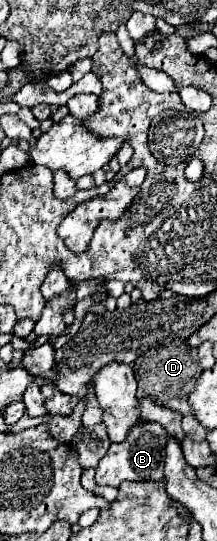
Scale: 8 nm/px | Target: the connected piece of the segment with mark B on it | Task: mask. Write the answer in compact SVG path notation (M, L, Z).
M146 420L138 422L136 426L130 428L126 440L120 444L112 444L110 450L106 452L106 456L100 460L100 464L96 468L96 482L106 484L106 486L120 486L122 480L154 480L154 482L162 480L164 478L164 456L166 456L164 446L166 446L166 442L168 442L168 434L158 422L146 422Z

